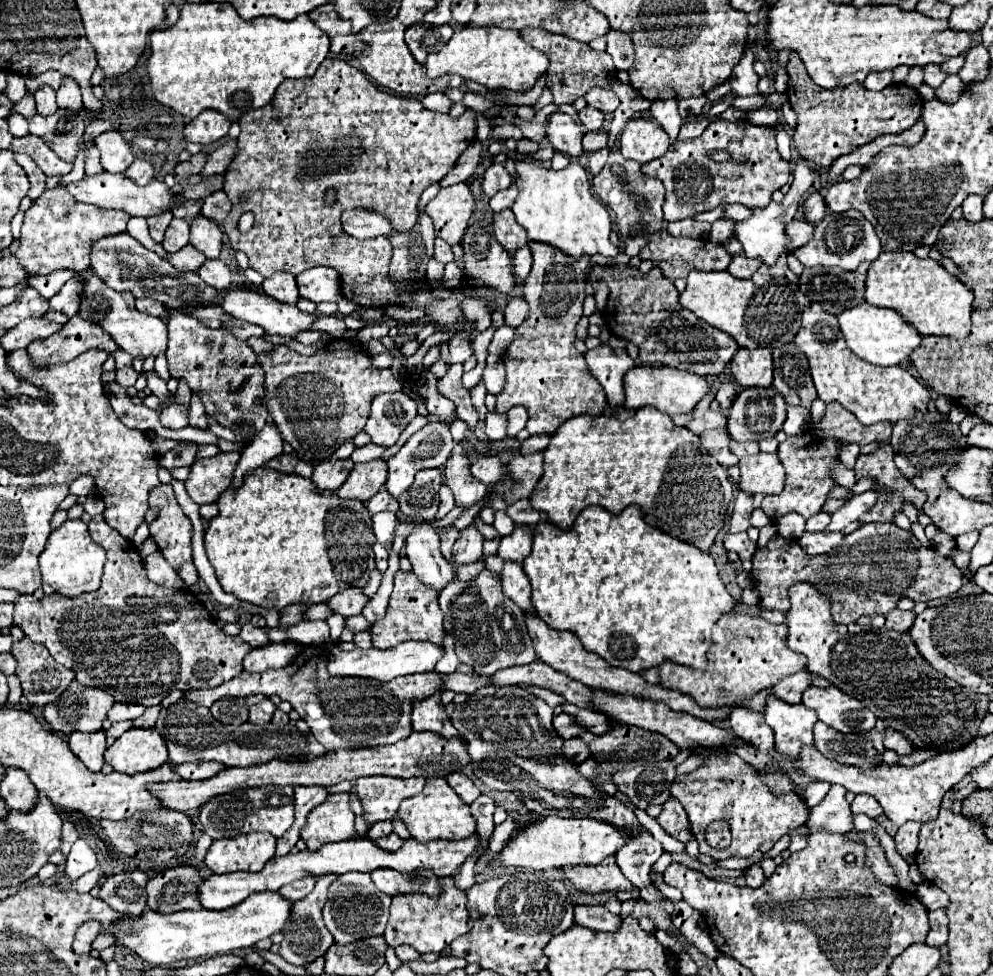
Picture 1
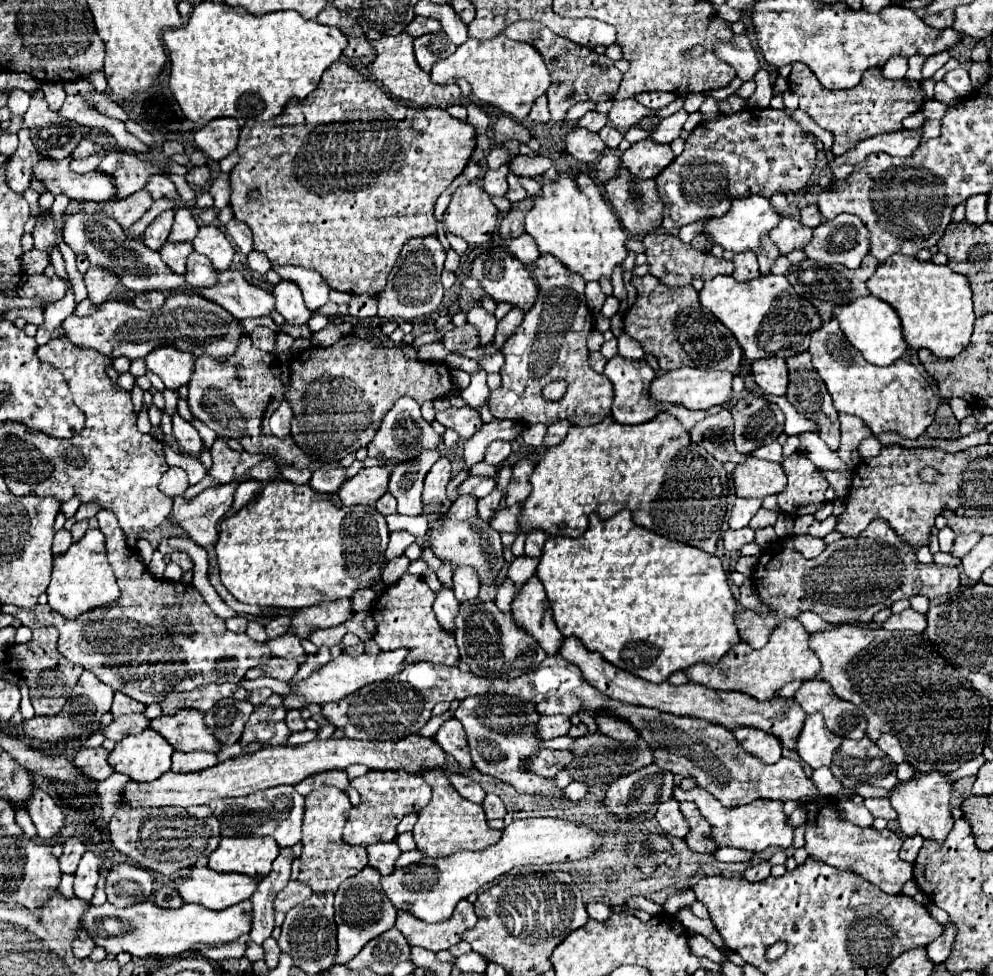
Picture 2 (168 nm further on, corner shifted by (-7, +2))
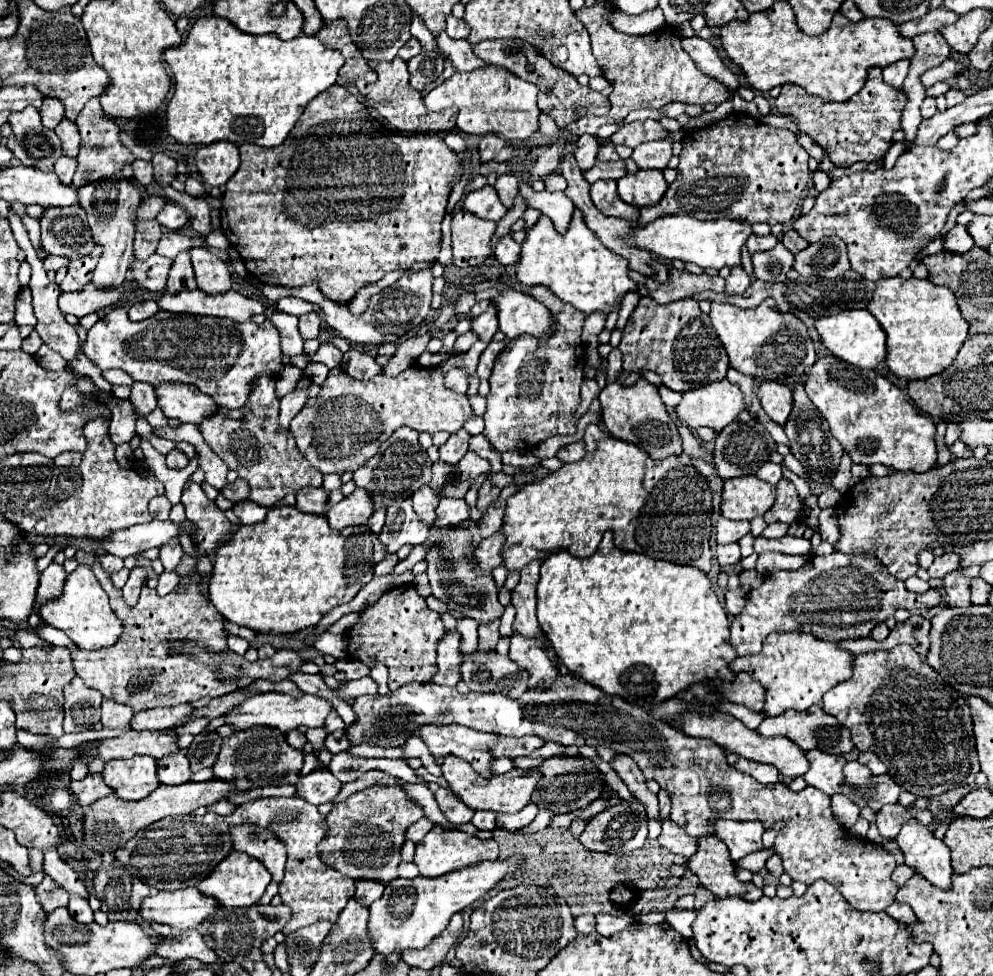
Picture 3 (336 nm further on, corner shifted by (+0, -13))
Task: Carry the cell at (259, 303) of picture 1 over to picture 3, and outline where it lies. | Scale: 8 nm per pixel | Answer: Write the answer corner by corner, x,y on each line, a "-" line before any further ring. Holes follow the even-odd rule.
200,289
196,291
182,291
178,295
164,293
158,299
160,309
170,313
192,313
192,315
210,315
210,317
224,317
234,323
242,323
252,319
254,315
264,313
264,307
258,299
246,297
234,289
222,295
210,295

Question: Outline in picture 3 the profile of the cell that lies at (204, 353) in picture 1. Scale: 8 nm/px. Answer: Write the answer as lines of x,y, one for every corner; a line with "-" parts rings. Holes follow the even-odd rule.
260,375
252,381
246,405
240,409
218,405
214,415
208,415
198,423
198,431
202,433
208,447
218,457
222,457
222,461
230,469
236,469
238,477
250,483
248,499
262,507
272,507
288,493
296,493
306,485
322,487
324,475
306,463
302,453
294,447
294,437
290,433
278,435
276,381
268,375

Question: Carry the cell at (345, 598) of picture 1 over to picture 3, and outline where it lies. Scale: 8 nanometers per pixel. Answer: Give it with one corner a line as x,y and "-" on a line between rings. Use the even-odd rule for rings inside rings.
100,555
94,557
92,571
110,597
112,611
124,623
124,633
110,649
80,649
72,651
72,665
76,675
92,689
100,691
106,699
132,707
132,711
146,711
154,707
172,707
180,703
194,703
202,697
222,697
236,689
248,687
256,679
280,681
290,671
300,669
304,659
294,649
280,649
266,661
246,661
226,645
226,631
222,615
212,609
210,601
204,601
196,589
198,575
192,571
192,583
186,591
172,591
166,597
158,597
147,586
134,607
128,607
122,599
122,589
112,585
110,573
100,565

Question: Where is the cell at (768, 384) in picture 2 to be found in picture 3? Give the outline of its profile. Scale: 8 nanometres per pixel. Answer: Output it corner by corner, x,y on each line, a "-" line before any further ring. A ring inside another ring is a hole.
762,381
756,395
762,409
768,413
768,417
778,425
784,425
792,407
790,387
778,381

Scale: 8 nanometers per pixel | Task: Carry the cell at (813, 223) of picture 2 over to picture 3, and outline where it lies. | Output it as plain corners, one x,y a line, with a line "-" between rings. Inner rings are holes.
796,229
786,231
786,233
784,233
784,237
782,237
782,243
784,243
792,253
798,253
798,251
802,251
802,249
808,245
808,241
806,241
806,239
802,239
802,237
800,237
800,233
798,233

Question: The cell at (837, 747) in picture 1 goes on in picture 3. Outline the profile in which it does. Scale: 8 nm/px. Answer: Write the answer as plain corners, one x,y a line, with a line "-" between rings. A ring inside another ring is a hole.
850,759
844,765
844,779
840,795
846,795
858,807
872,807
880,811
888,803
896,803
900,787
890,775
872,775
858,759

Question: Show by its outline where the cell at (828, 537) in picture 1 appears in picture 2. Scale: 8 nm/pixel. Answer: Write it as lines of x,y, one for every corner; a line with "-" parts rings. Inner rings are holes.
793,536
793,546
797,552
801,552
805,558
815,558
825,550
823,538
813,538
813,536

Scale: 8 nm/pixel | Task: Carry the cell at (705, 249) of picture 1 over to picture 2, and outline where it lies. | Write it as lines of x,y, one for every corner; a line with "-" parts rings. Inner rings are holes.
667,232
647,234
643,244
647,248
645,256
647,256
647,264
649,264
649,274
667,286
685,286
685,284
691,284
691,280
695,280
695,278
701,278
707,282
719,274
731,274
733,272
733,262
723,260
723,258
715,258
713,254
697,252
693,246
687,246
677,236
667,234

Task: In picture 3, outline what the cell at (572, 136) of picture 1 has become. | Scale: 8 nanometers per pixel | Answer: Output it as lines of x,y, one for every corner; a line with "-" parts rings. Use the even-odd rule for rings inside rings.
596,161
592,169
588,169
584,173
584,179
588,183
594,183
598,179
620,179
622,175
626,175
624,163
622,161

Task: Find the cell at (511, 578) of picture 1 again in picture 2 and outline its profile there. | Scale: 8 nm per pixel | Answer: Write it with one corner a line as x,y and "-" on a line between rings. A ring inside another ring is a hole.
533,576
521,590
521,594
513,600
513,618
519,628
529,632
539,646
547,652
547,656
553,656
559,652
563,644
563,636
555,626
553,610
549,608
545,588
537,576

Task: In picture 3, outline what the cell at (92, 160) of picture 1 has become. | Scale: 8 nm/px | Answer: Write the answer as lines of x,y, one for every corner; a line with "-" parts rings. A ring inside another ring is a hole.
60,157
56,163
54,163
54,173
58,175
58,179
66,185
72,183
72,175
76,171
76,159
74,157

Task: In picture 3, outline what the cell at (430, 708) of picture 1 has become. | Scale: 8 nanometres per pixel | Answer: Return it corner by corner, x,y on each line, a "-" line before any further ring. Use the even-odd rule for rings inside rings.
446,755
444,763
440,765
444,779
448,781
450,789
472,809
490,809
490,811
498,811
498,813
516,813
520,809
524,809
530,803
530,797
536,789
536,785
542,781
542,773
538,771
538,767
534,769
512,769
510,773
504,775
494,775
490,779
482,779
482,775
478,775
470,763
466,763
464,759
458,759
456,755

